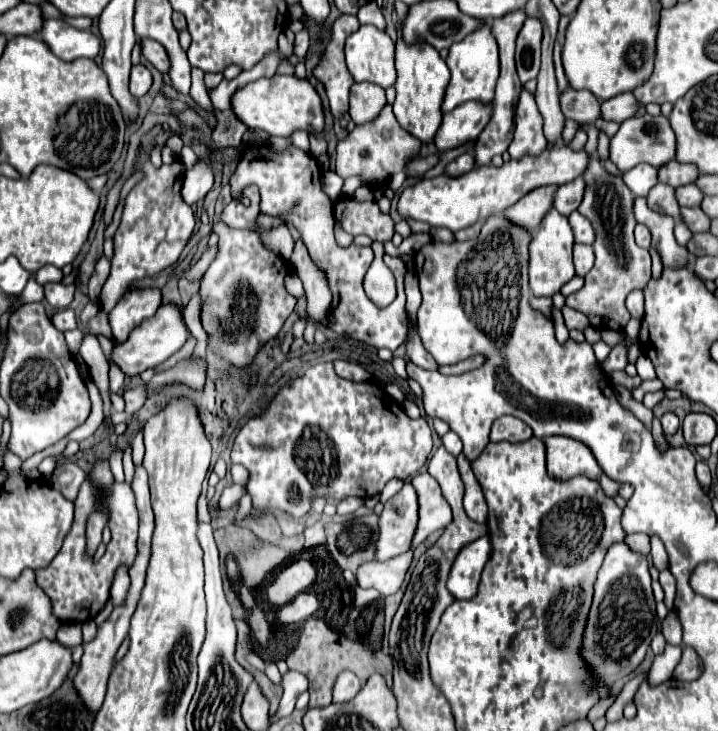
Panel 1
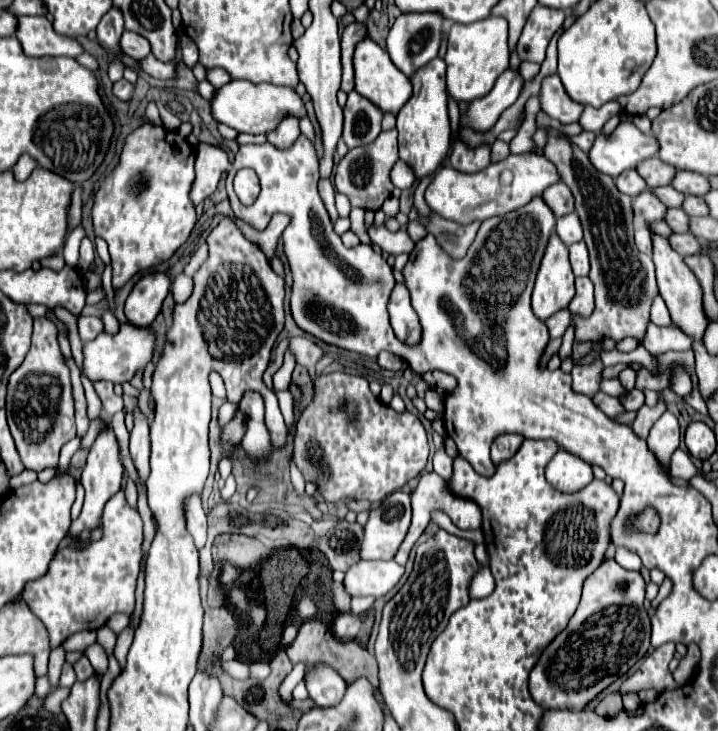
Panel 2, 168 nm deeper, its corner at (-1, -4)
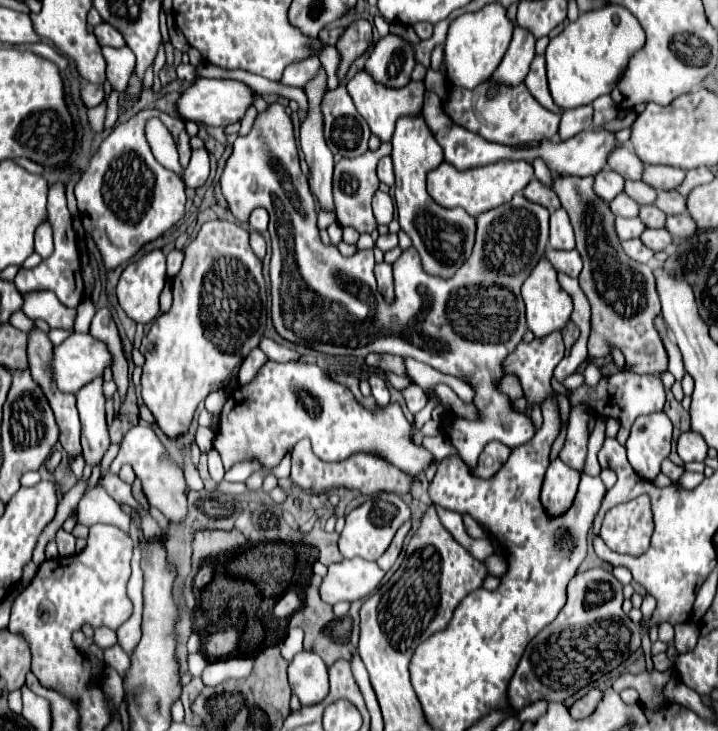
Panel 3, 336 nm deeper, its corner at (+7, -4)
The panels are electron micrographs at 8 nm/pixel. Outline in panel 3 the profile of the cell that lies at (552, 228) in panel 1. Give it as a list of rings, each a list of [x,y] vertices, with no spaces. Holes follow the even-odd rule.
[[[542,259],[532,269],[530,277],[522,285],[522,297],[524,297],[524,303],[526,303],[528,329],[534,333],[536,339],[544,339],[546,335],[550,335],[554,331],[564,331],[566,329],[566,325],[570,321],[570,313],[572,313],[572,299],[560,287],[560,283],[556,279],[556,269],[548,263],[548,259]]]

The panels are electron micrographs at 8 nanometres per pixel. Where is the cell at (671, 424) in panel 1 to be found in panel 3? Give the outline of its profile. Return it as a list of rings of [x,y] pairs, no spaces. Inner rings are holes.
[[[666,413],[640,415],[630,427],[626,441],[628,461],[632,469],[652,481],[660,473],[660,463],[670,455],[672,423]]]

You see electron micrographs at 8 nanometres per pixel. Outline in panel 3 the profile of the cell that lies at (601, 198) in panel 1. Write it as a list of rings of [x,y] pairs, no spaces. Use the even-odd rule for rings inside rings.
[[[554,177],[554,187],[552,187],[560,199],[560,205],[570,215],[574,237],[576,237],[576,249],[584,261],[582,273],[578,275],[578,283],[592,307],[592,333],[588,339],[588,353],[592,357],[606,359],[610,357],[610,345],[616,345],[624,353],[626,363],[632,367],[634,373],[660,375],[668,369],[668,355],[658,335],[658,329],[654,325],[654,319],[660,315],[660,299],[656,293],[654,275],[648,265],[640,265],[632,259],[626,259],[626,253],[622,251],[620,239],[616,237],[616,231],[614,231],[614,215],[608,203],[602,201],[598,195],[594,195],[592,183],[594,183],[594,177]]]

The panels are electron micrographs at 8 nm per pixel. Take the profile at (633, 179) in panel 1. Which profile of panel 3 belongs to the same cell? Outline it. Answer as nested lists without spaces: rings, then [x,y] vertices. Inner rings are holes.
[[[602,169],[598,175],[594,175],[594,193],[604,201],[612,201],[618,193],[622,193],[622,189],[624,179],[618,173]]]

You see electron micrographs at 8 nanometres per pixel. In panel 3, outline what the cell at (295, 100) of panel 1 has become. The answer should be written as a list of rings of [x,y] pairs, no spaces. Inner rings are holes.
[[[196,79],[176,101],[176,111],[186,121],[196,121],[212,127],[226,127],[242,119],[248,105],[252,105],[252,89],[240,81],[230,79]]]

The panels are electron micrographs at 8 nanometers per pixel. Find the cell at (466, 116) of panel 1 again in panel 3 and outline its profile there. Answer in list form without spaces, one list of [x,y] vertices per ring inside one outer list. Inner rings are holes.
[[[516,27],[510,47],[492,77],[498,83],[506,83],[506,85],[522,83],[530,69],[530,63],[536,55],[534,47],[536,47],[534,35],[530,35],[530,31],[526,31],[524,27]]]

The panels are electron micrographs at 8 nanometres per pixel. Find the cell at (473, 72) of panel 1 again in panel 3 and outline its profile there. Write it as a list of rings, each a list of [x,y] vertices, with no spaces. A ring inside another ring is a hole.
[[[488,3],[480,11],[460,15],[448,29],[448,37],[444,43],[444,65],[448,69],[448,79],[454,85],[474,89],[488,79],[496,67],[500,65],[508,43],[512,39],[514,23],[508,19],[506,9],[498,7],[498,3]]]

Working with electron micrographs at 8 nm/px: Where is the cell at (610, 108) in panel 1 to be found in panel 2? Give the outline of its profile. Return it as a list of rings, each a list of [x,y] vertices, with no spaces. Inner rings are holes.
[[[610,101],[610,103],[606,103],[606,105],[598,107],[598,109],[596,109],[596,107],[586,107],[578,123],[580,123],[586,131],[600,133],[602,125],[604,125],[610,117],[614,117],[614,115],[618,115],[618,113],[622,113],[620,103],[618,103],[618,101]]]

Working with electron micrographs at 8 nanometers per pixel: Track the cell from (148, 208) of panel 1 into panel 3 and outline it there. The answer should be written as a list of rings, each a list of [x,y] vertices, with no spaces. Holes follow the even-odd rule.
[[[142,109],[130,121],[118,125],[102,141],[100,149],[94,153],[88,169],[76,185],[76,199],[84,229],[94,237],[104,257],[106,269],[114,269],[120,263],[128,261],[132,255],[138,253],[138,249],[144,243],[160,237],[164,231],[168,231],[176,221],[184,217],[186,185],[176,173],[168,171],[154,159],[144,137],[144,125],[150,117],[162,119],[162,123],[168,127],[176,141],[180,163],[188,165],[192,151],[184,119],[172,117],[158,109]]]

